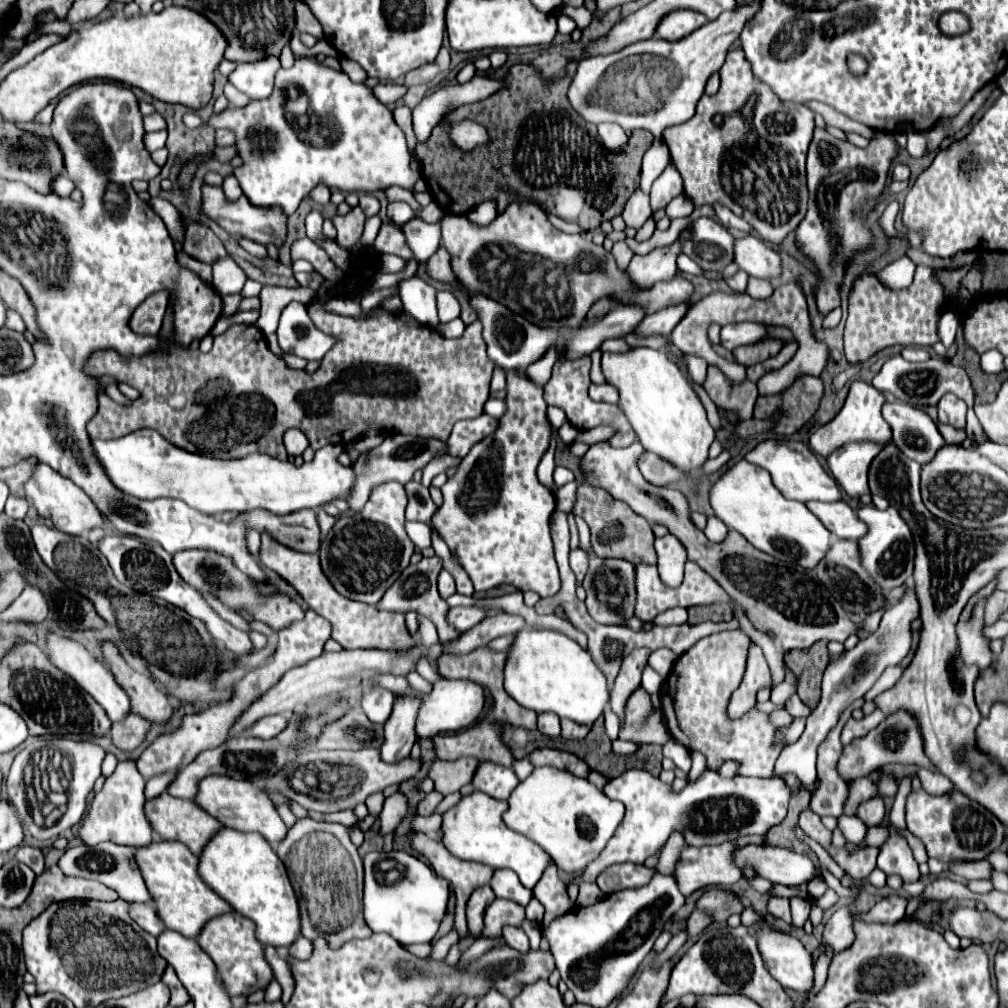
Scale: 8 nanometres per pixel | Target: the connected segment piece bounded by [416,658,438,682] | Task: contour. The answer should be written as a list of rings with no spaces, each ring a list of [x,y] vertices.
[[[424,658],[418,660],[418,664],[416,664],[416,672],[418,672],[422,678],[426,678],[428,682],[436,682],[436,678],[438,678],[438,674],[432,672],[432,666],[430,666],[428,660],[424,660]]]

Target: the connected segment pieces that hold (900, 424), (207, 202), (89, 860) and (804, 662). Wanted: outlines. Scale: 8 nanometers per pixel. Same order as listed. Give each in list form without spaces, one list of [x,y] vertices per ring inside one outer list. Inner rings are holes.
[[[888,402],[882,408],[884,418],[892,426],[894,444],[918,464],[928,464],[934,460],[938,450],[946,444],[946,440],[938,434],[932,418],[908,404]]]
[[[204,184],[202,193],[202,214],[206,214],[208,218],[212,218],[228,234],[244,236],[244,238],[250,238],[250,240],[260,242],[260,244],[274,242],[276,246],[280,246],[284,242],[284,236],[286,236],[286,216],[282,212],[276,212],[276,208],[272,208],[272,212],[264,212],[262,208],[252,206],[246,196],[242,196],[236,202],[226,202],[224,192],[222,192],[220,186],[208,186],[208,184]]]
[[[104,842],[98,846],[74,846],[68,848],[64,852],[64,856],[60,858],[58,866],[62,868],[62,872],[66,876],[78,876],[78,878],[90,878],[90,880],[98,880],[102,884],[106,884],[108,888],[116,890],[118,896],[126,902],[138,902],[138,904],[146,904],[152,902],[152,896],[146,888],[146,882],[142,878],[140,866],[134,858],[134,848],[130,846],[120,846],[114,842]]]
[[[826,640],[812,644],[812,648],[808,650],[786,652],[786,666],[800,678],[798,696],[810,708],[816,708],[816,704],[820,702],[820,684],[828,662],[830,656],[826,650]]]

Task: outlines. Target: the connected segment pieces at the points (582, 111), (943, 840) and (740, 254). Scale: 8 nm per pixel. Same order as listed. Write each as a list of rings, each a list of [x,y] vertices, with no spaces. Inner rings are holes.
[[[758,2],[740,6],[736,12],[724,12],[724,16],[718,16],[718,20],[706,22],[676,42],[650,38],[614,54],[582,60],[568,90],[572,108],[594,126],[614,122],[628,134],[634,130],[648,130],[656,138],[662,138],[662,130],[666,126],[686,122],[690,116],[694,116],[696,102],[704,94],[706,80],[720,70],[726,50],[738,38],[740,28],[746,24],[746,18],[756,12],[756,8]],[[654,74],[666,76],[660,78]]]
[[[924,788],[910,792],[906,798],[906,824],[918,840],[922,840],[928,858],[940,860],[946,868],[954,860],[974,862],[988,858],[1004,842],[1004,824],[978,802],[964,798],[960,792],[952,796],[930,796]]]
[[[746,236],[736,240],[736,264],[754,278],[772,280],[782,274],[780,254],[762,238]]]

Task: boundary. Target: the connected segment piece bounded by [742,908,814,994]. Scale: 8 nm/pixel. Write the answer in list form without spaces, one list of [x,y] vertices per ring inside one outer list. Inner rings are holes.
[[[744,908],[742,926],[752,926],[752,924],[762,924],[762,932],[758,934],[758,940],[760,940],[760,952],[762,952],[762,958],[764,958],[764,964],[766,964],[768,972],[784,988],[808,994],[814,986],[814,960],[812,960],[812,954],[808,954],[808,950],[802,946],[802,942],[796,940],[794,936],[784,934],[784,932],[768,932],[766,922],[760,920],[752,908]]]

